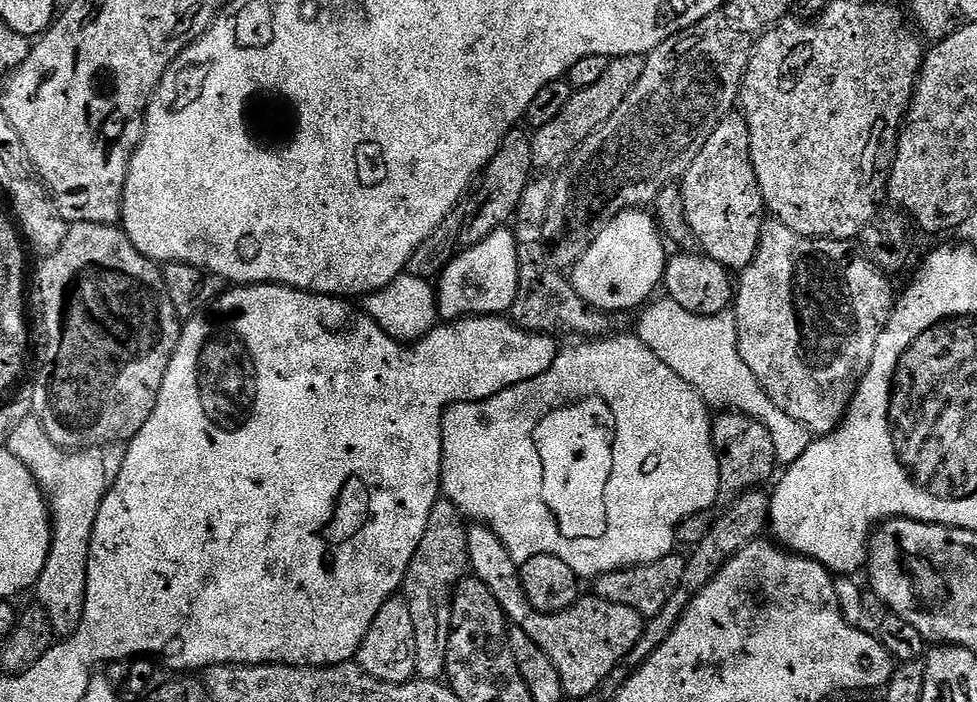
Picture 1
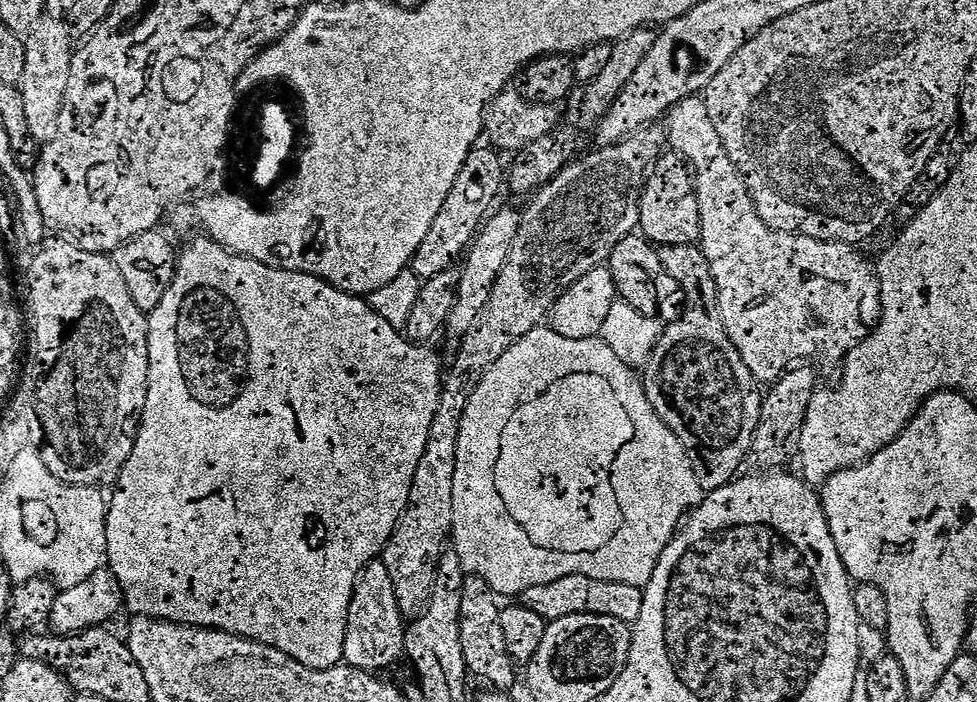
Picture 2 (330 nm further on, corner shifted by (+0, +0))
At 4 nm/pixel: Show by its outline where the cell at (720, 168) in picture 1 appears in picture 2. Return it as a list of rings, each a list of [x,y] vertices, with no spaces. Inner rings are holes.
[[[665,151],[652,165],[644,193],[640,199],[640,227],[643,237],[659,246],[662,244],[696,244],[700,239],[700,211],[696,197],[696,181],[684,157]]]

